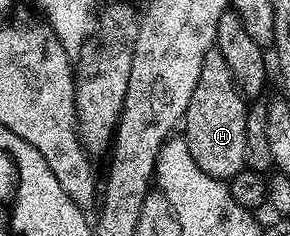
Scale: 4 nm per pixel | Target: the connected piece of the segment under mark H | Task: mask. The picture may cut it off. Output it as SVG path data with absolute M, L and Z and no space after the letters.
M218 49L207 51L207 57L203 59L203 71L199 71L199 83L195 83L195 91L191 91L191 103L187 103L183 122L183 136L191 151L191 159L195 159L195 163L203 167L207 175L228 179L246 168L246 112L247 101L237 90L231 67L227 67Z

